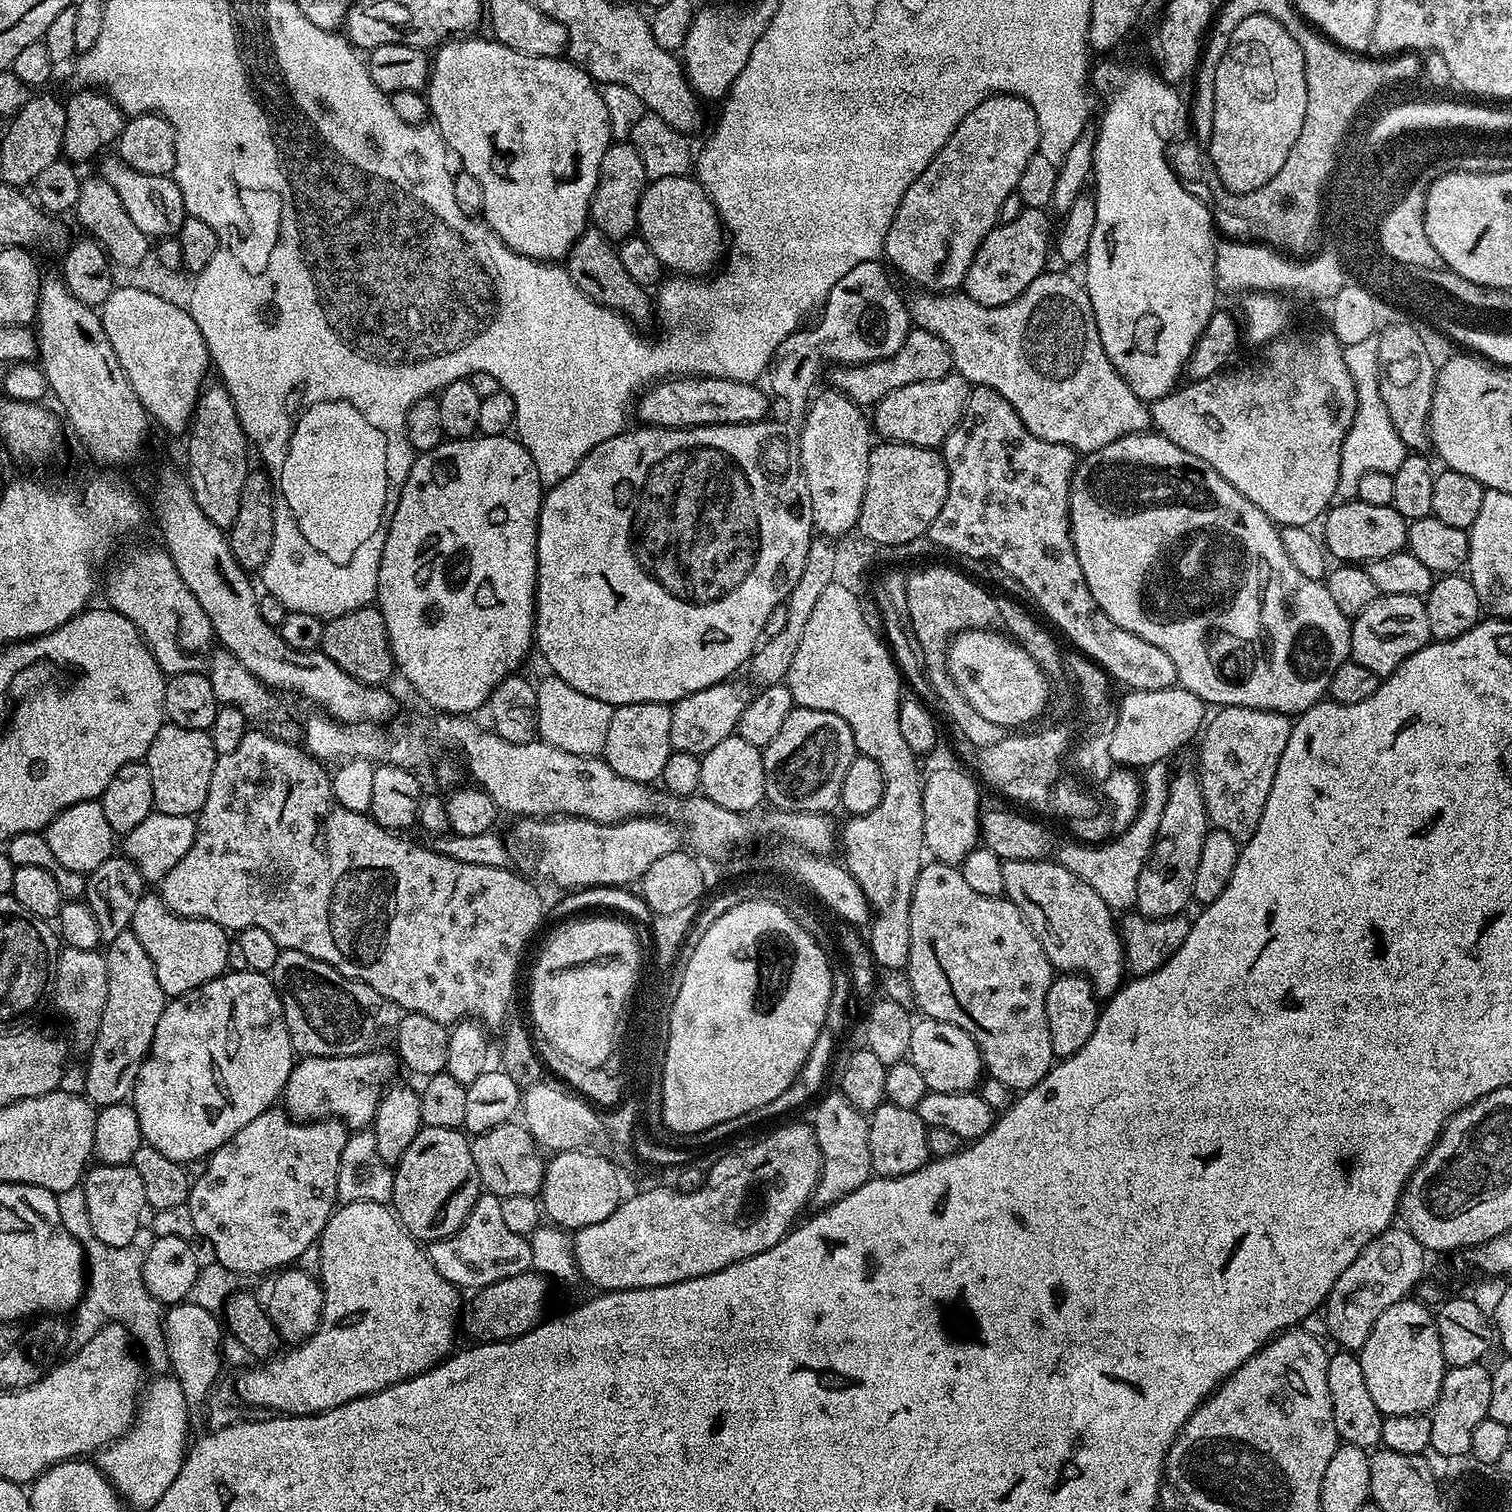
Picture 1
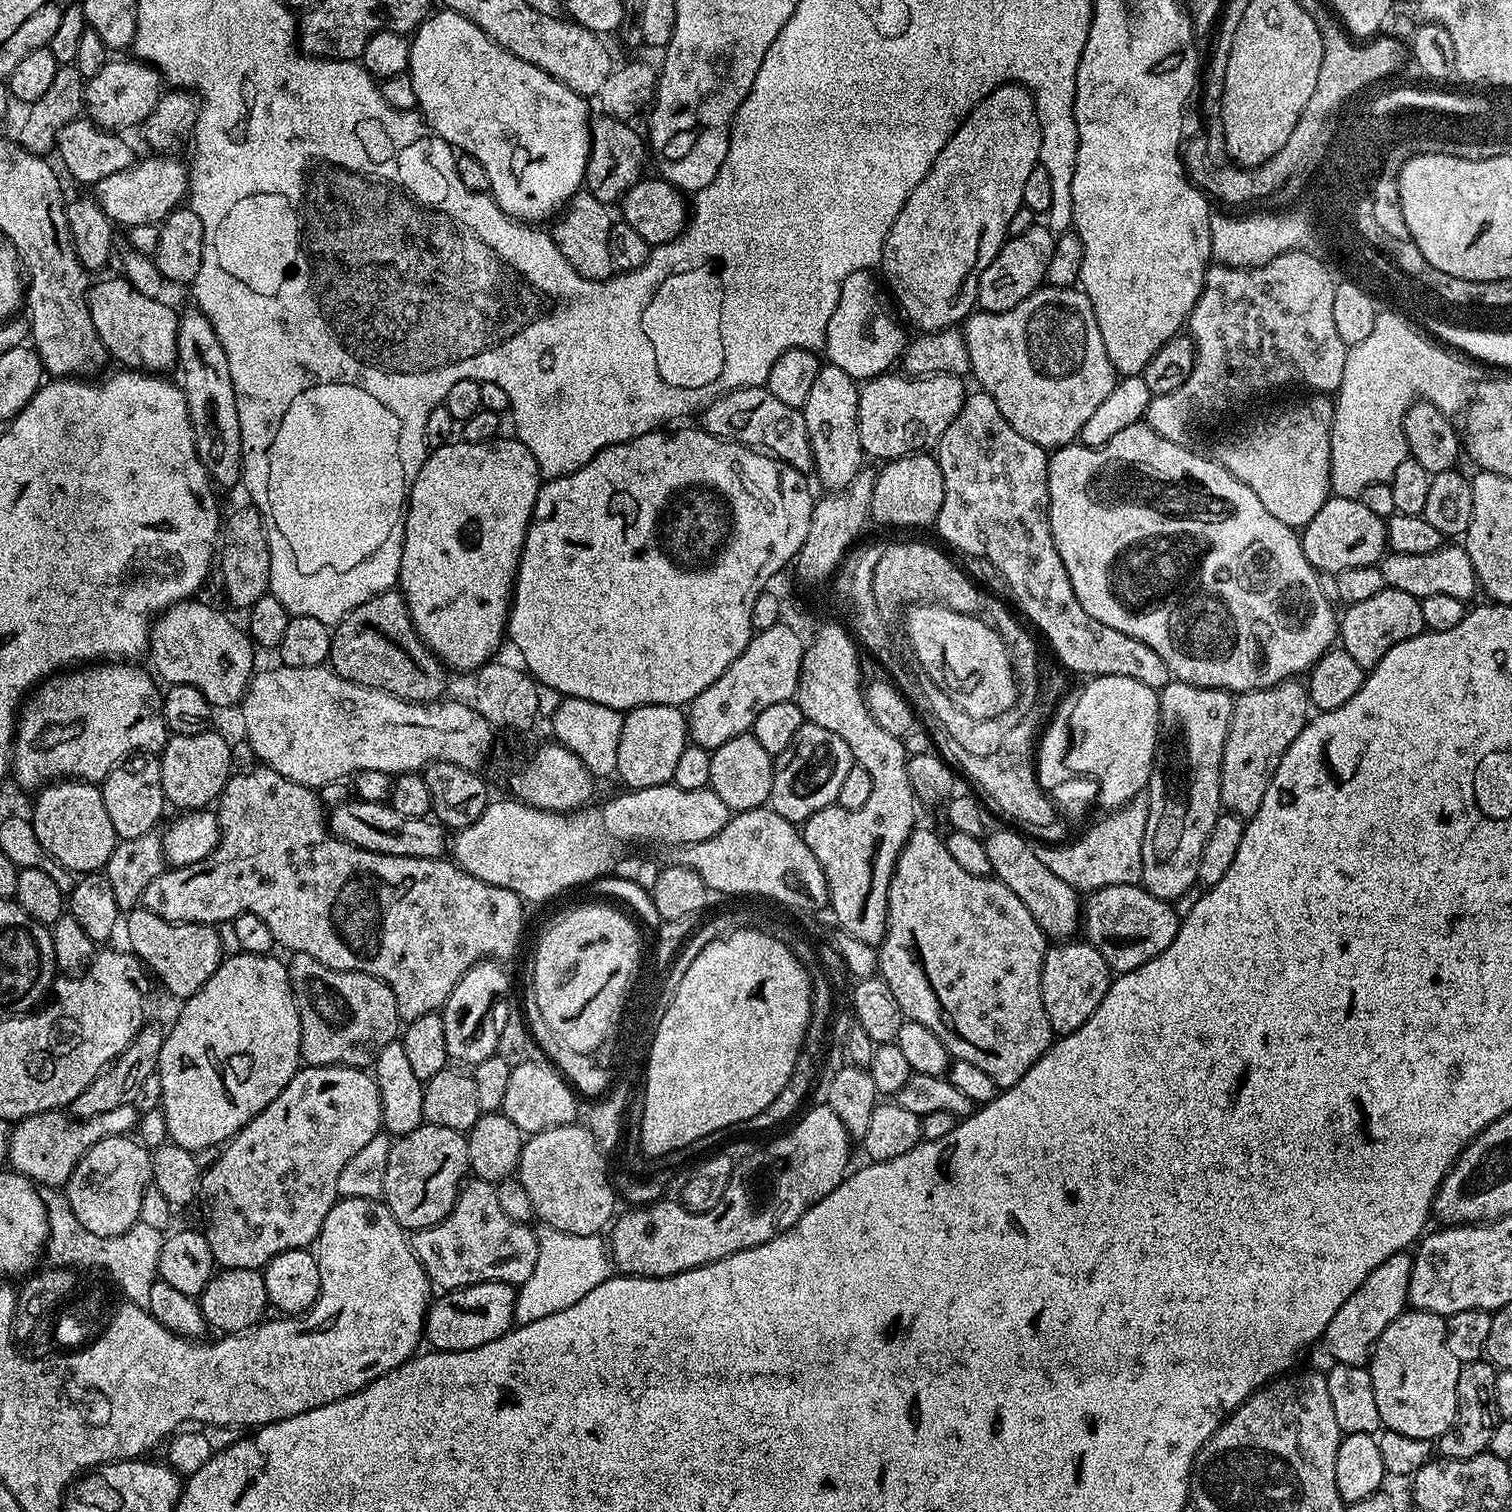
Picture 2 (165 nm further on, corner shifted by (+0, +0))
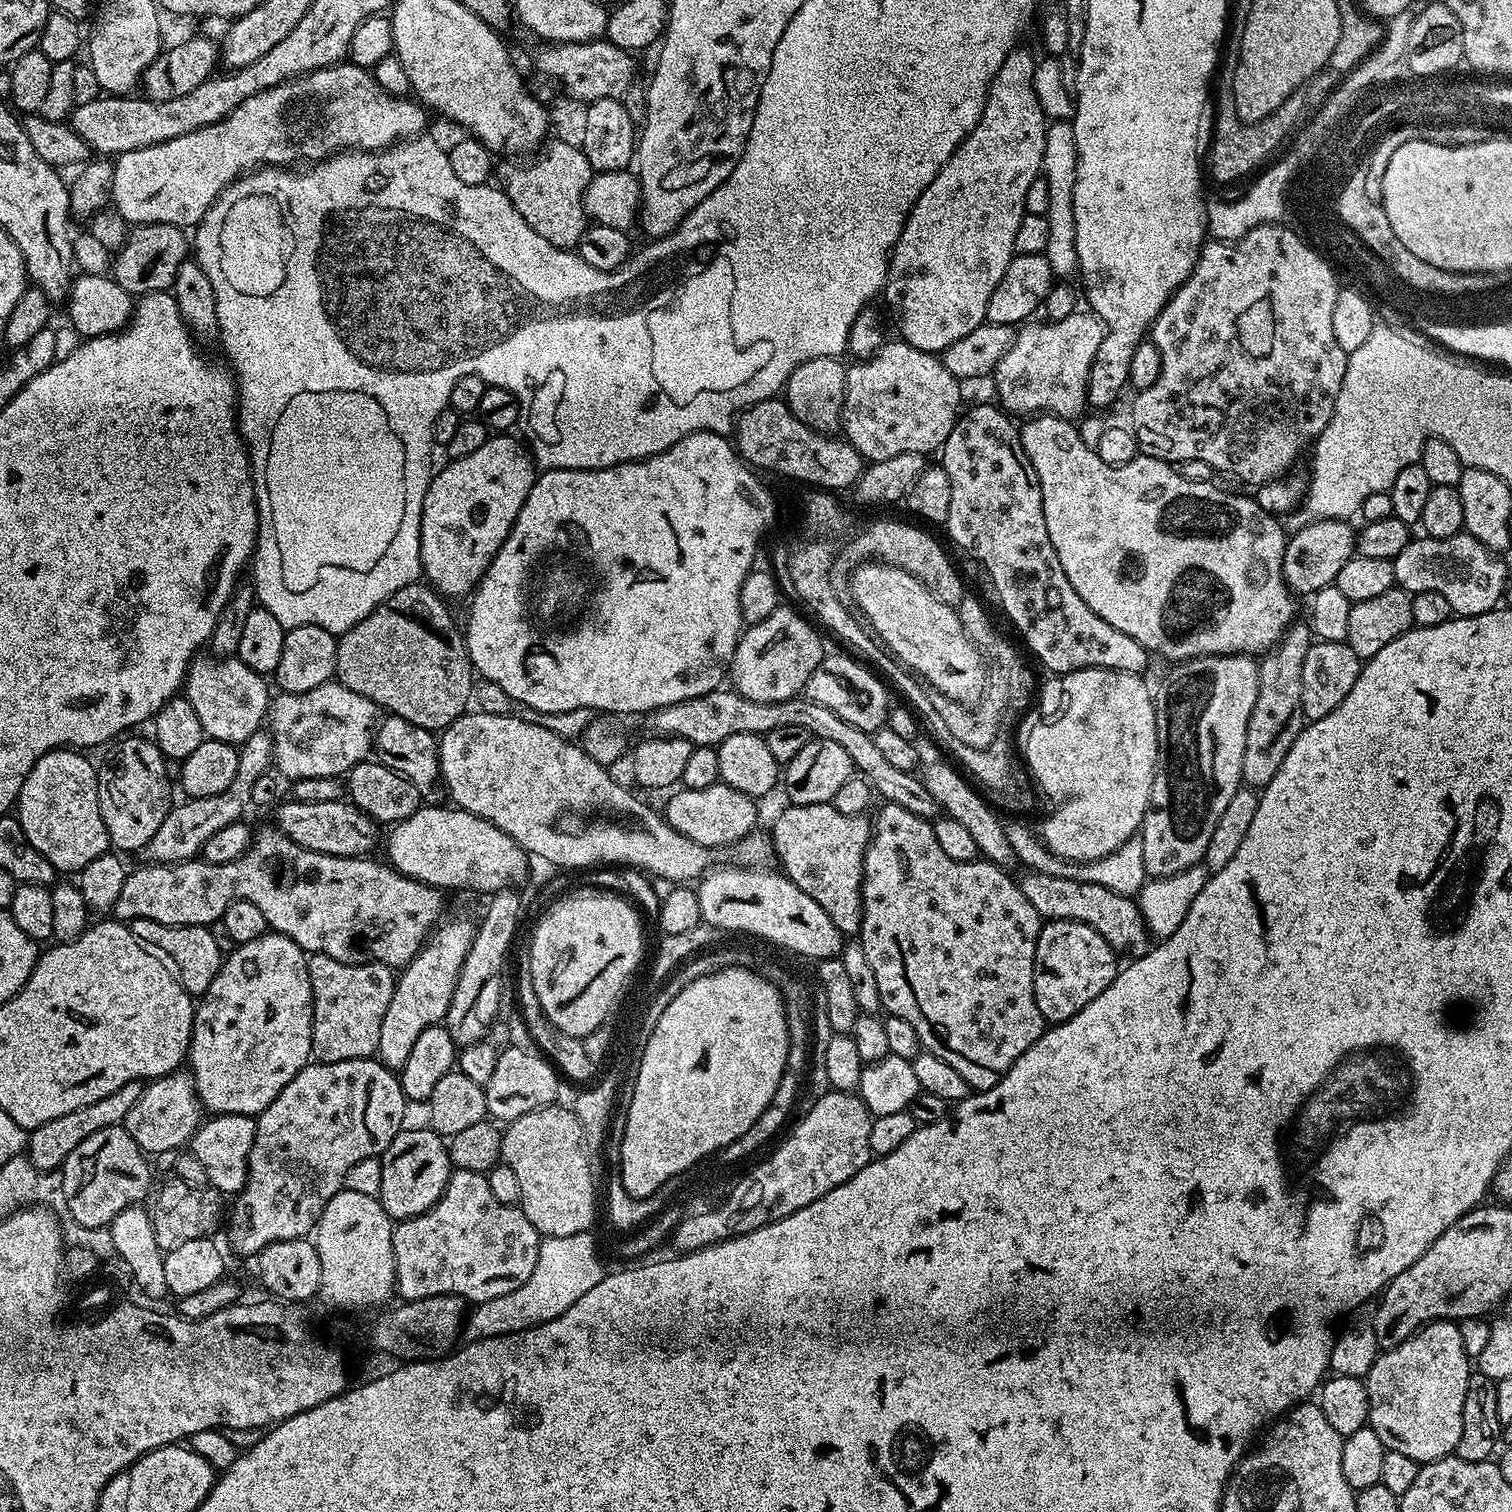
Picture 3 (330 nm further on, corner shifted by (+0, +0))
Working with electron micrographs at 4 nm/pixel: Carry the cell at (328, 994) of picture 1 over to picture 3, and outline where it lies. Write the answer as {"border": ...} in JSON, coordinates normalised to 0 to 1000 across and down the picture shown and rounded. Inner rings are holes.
{"border":[[[204,632],[206,653],[206,698],[211,703],[243,701],[250,696],[253,673],[262,654],[263,646],[254,638],[229,638],[218,632]]]}

